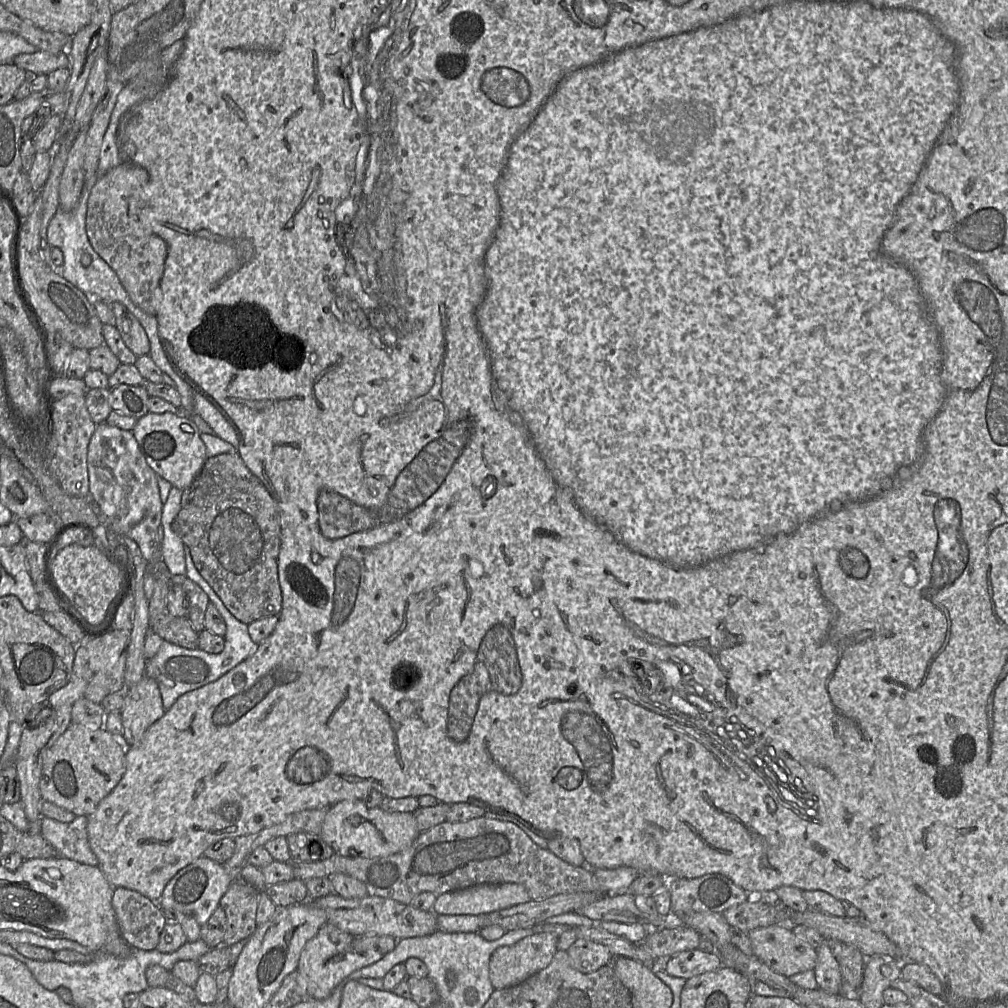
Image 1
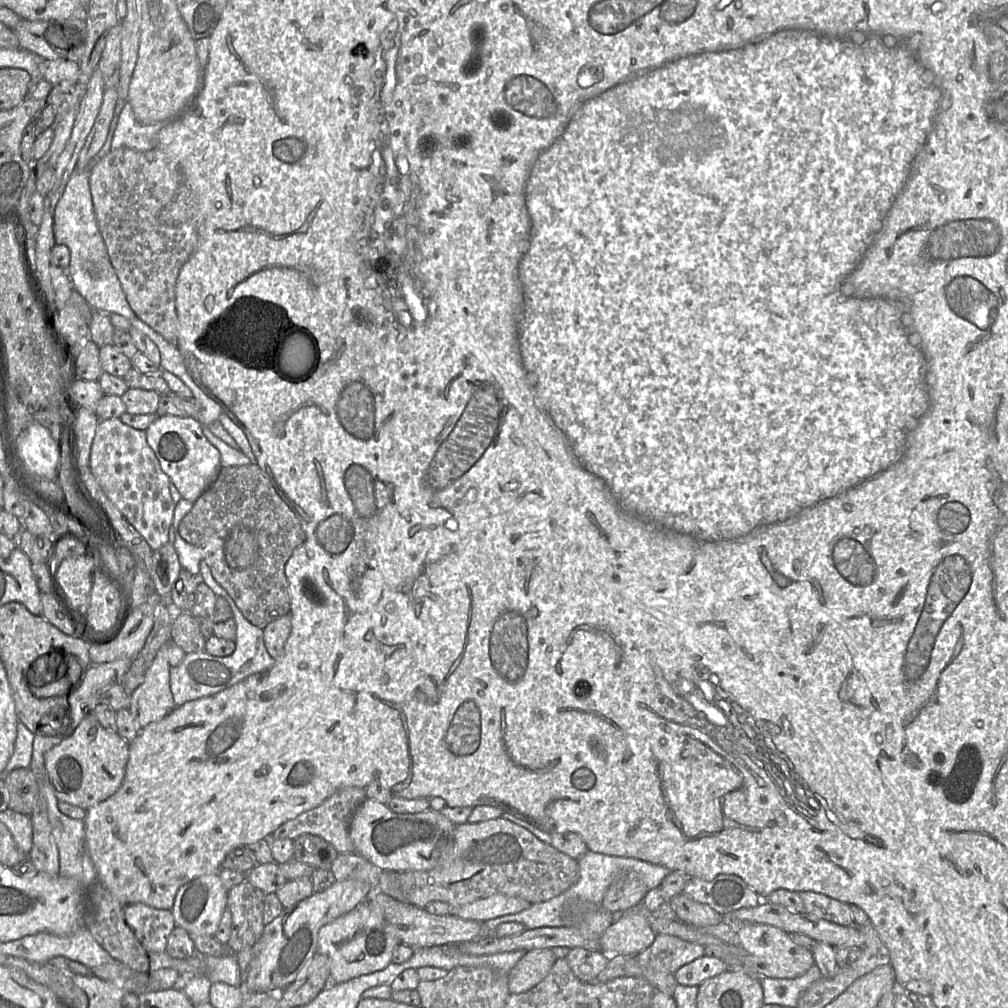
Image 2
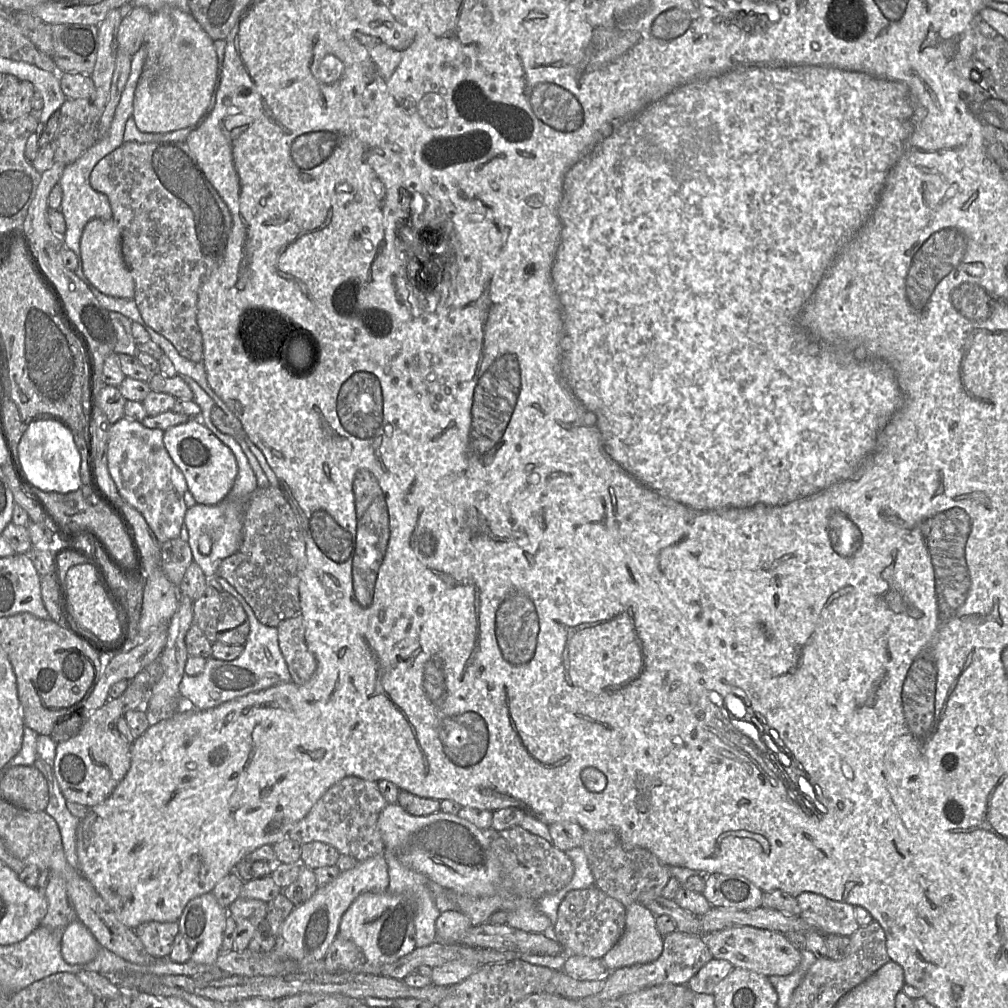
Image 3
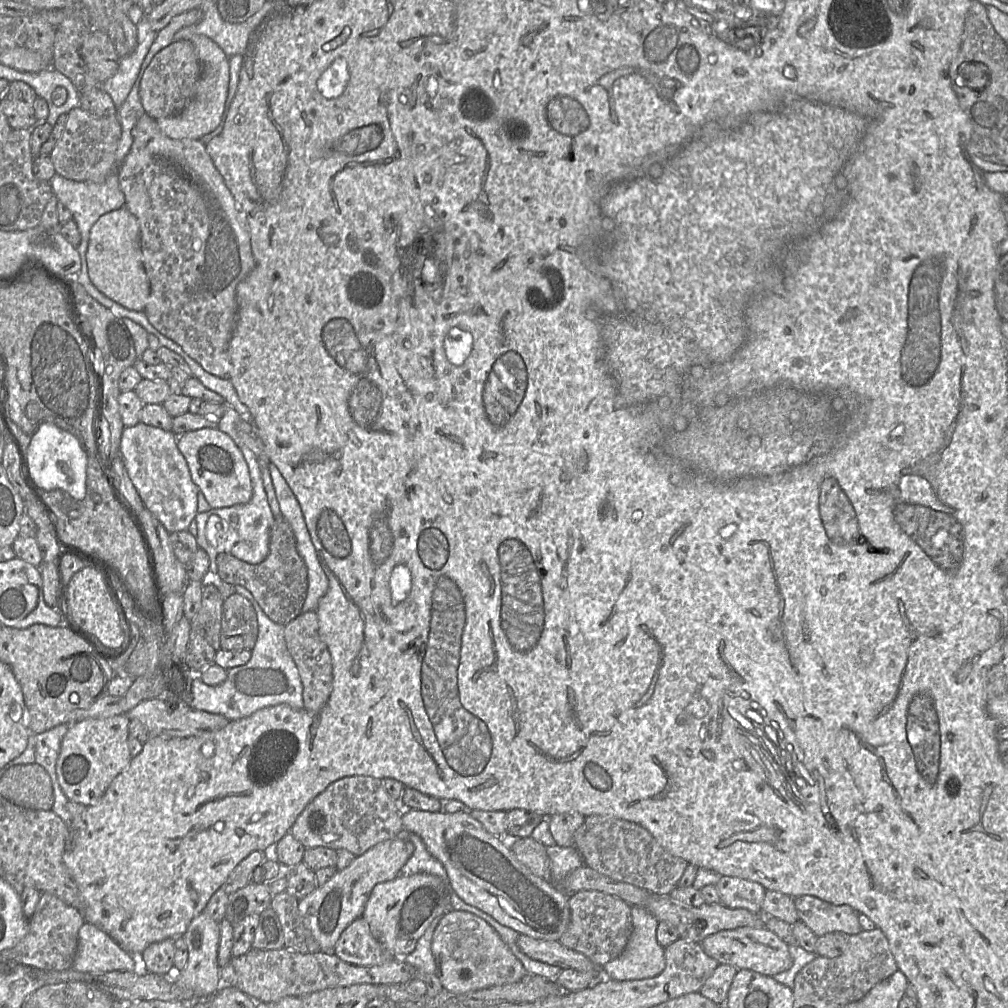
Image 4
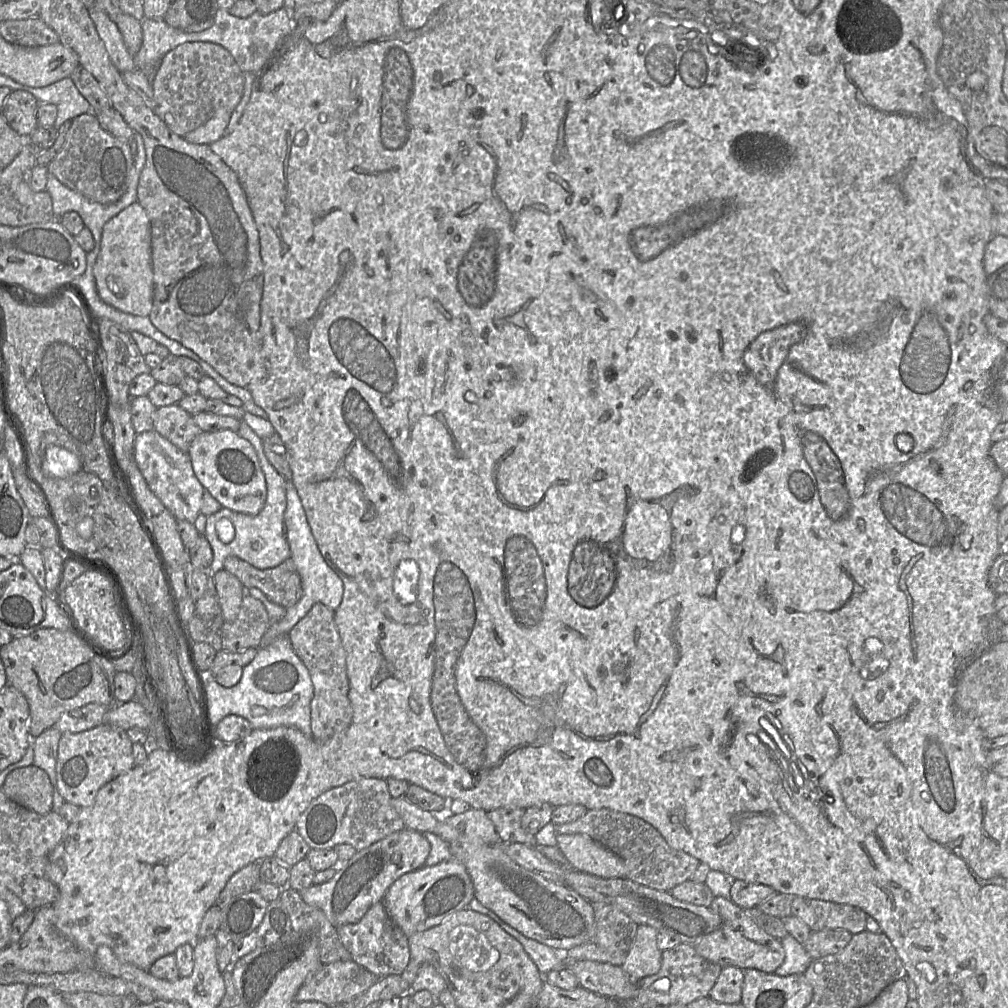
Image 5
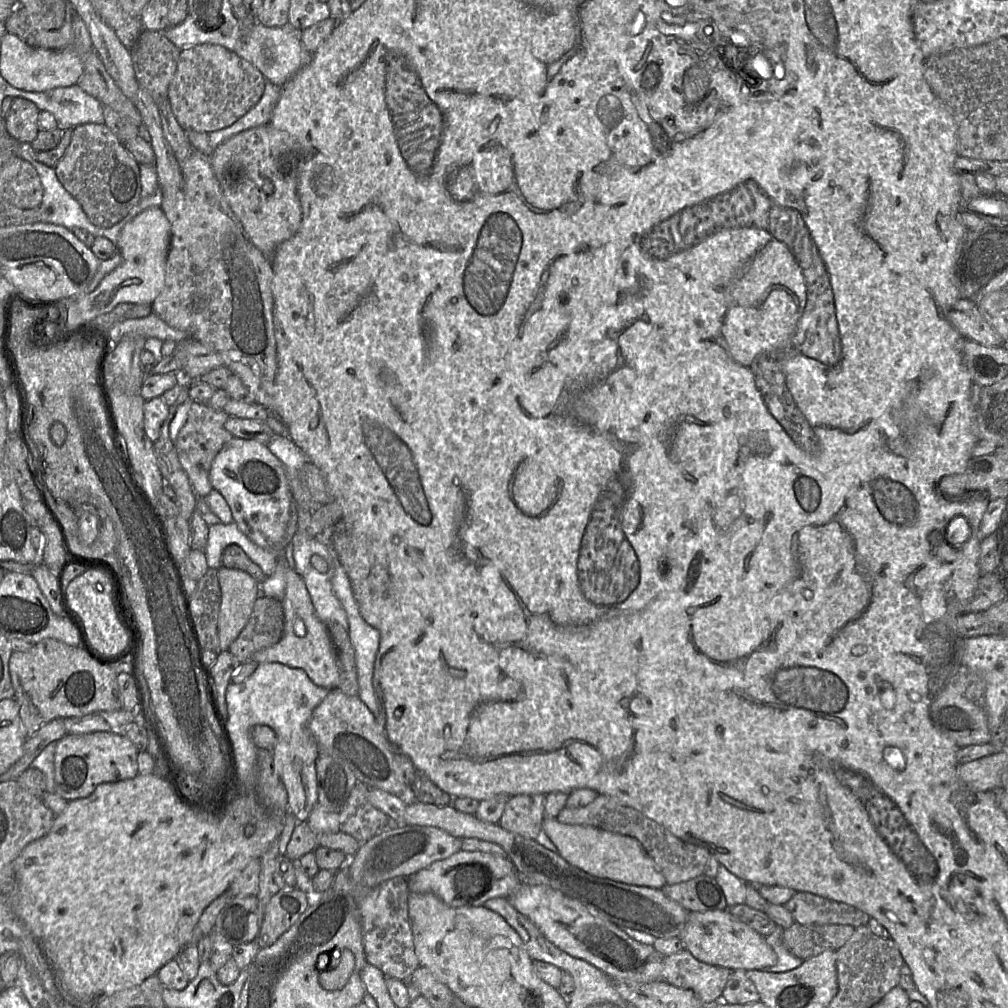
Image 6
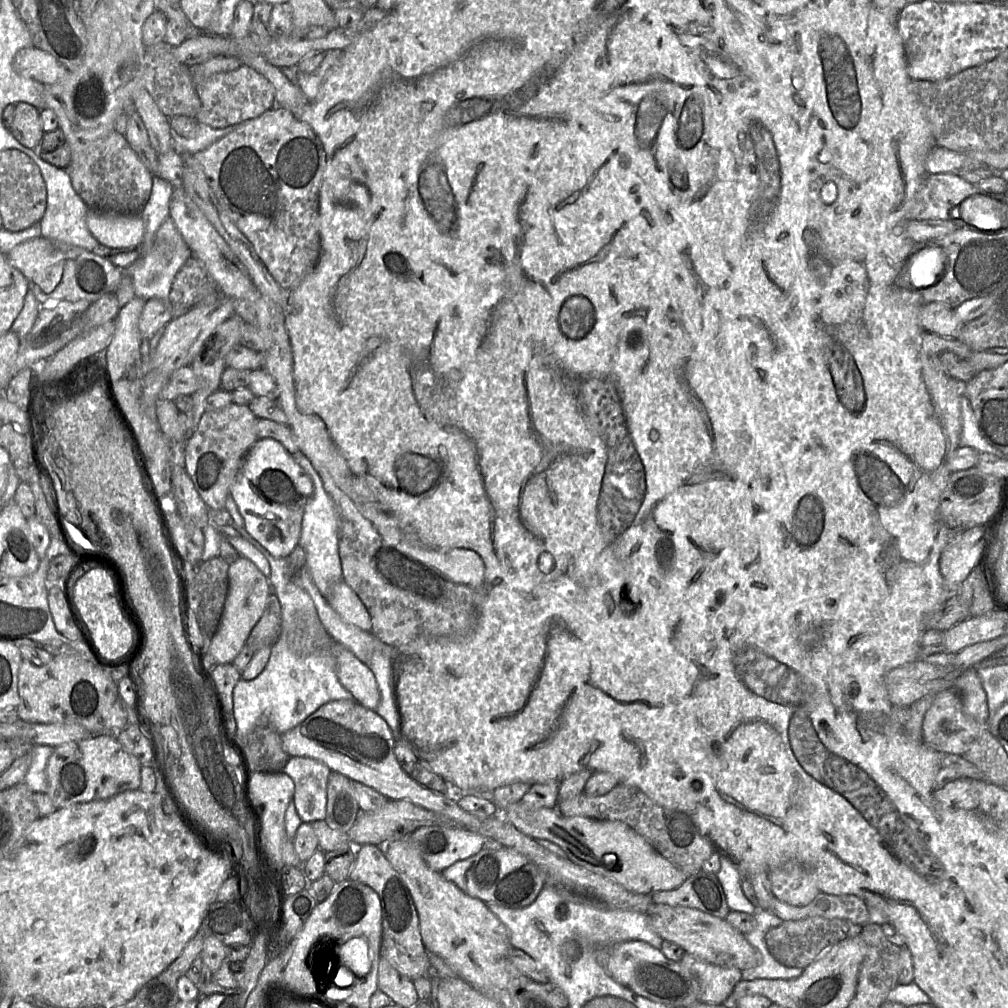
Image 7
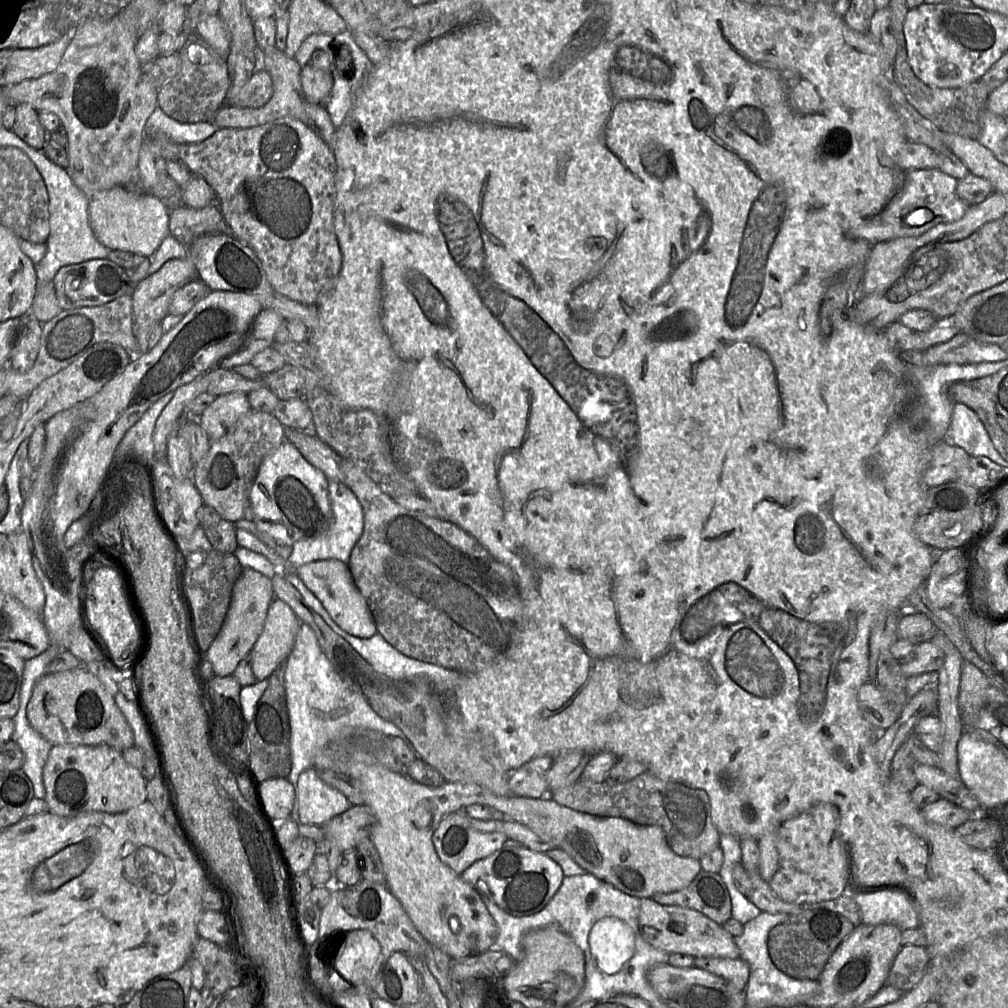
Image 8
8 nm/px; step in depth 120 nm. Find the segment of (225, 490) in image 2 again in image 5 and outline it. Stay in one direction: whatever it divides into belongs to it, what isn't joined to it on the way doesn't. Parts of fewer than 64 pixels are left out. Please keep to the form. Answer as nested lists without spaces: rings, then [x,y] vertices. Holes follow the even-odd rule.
[[[229,556],[224,561],[224,570],[236,576],[243,586],[261,590],[271,602],[284,608],[295,605],[301,598],[301,579],[292,558],[273,568],[258,569]]]

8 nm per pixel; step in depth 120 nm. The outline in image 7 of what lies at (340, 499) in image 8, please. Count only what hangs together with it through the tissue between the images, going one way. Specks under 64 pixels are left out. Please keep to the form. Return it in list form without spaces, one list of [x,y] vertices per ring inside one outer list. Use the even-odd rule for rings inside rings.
[[[296,452],[292,454],[292,457],[311,478],[314,487],[304,510],[298,545],[306,553],[305,566],[311,574],[315,585],[322,595],[327,598],[333,584],[343,580],[342,565],[339,557],[339,516],[333,500],[323,487],[321,477],[308,458],[302,452]]]

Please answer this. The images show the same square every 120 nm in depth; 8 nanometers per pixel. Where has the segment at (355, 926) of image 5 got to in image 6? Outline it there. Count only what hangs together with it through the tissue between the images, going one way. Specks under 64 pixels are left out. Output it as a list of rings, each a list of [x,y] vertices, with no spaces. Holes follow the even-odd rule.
[[[396,877],[371,890],[360,903],[360,923],[366,961],[387,978],[407,980],[420,967],[414,950],[409,918],[409,893],[407,878]]]

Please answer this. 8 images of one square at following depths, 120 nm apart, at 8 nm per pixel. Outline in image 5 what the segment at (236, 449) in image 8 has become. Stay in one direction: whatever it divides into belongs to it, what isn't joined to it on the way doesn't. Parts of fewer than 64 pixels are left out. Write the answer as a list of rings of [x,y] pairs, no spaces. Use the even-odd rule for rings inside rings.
[[[178,404],[157,408],[154,430],[186,454],[192,441],[202,432],[195,424],[193,415]]]

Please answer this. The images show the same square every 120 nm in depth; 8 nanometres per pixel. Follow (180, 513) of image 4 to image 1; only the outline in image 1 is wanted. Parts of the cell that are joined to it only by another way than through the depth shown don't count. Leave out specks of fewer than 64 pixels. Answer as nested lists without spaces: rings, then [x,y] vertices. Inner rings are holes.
[[[106,423],[97,424],[88,445],[87,466],[90,498],[105,515],[105,524],[101,525],[133,539],[150,561],[155,552],[161,550],[164,502],[160,497],[158,475],[147,464],[132,432]]]

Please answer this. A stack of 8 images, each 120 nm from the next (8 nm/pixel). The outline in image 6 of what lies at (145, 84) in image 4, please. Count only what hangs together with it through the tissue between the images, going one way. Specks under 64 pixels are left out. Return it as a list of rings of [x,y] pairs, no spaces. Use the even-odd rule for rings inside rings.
[[[203,44],[181,50],[177,71],[170,85],[168,101],[172,113],[184,131],[206,132],[221,130],[234,124],[262,98],[266,87],[263,74],[250,62],[220,45]]]

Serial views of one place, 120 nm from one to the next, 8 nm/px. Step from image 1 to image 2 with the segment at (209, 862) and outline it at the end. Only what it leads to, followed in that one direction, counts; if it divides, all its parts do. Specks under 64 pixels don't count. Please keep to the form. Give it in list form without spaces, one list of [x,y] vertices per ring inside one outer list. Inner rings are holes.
[[[219,873],[201,875],[183,884],[176,893],[171,909],[176,926],[186,930],[191,938],[197,935],[214,937],[227,908],[227,897],[228,890]]]

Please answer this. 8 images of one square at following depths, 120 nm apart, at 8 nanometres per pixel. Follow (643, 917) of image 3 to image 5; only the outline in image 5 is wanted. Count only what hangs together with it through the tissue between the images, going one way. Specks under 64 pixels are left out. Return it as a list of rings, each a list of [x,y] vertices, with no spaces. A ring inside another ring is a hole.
[[[638,925],[635,939],[628,952],[628,955],[621,965],[621,968],[630,978],[639,980],[650,975],[656,974],[661,967],[662,951],[657,944],[658,933],[655,928],[647,925]]]

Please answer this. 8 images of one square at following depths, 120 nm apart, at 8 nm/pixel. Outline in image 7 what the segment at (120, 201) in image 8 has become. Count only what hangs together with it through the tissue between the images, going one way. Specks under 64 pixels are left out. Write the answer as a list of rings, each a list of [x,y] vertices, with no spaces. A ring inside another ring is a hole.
[[[88,209],[87,228],[102,245],[113,249],[137,249],[143,242],[145,224],[139,214],[118,214]]]

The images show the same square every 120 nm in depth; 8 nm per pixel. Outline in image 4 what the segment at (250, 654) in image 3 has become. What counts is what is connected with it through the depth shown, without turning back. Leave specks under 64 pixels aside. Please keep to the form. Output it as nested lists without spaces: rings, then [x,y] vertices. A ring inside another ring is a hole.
[[[238,585],[233,586],[235,593],[251,602],[257,614],[258,637],[251,650],[251,658],[244,665],[227,669],[226,680],[217,686],[205,684],[199,676],[193,675],[189,680],[189,700],[186,703],[197,710],[222,715],[230,721],[248,717],[257,710],[279,704],[304,709],[303,685],[298,668],[285,642],[285,626],[273,622],[248,589]]]

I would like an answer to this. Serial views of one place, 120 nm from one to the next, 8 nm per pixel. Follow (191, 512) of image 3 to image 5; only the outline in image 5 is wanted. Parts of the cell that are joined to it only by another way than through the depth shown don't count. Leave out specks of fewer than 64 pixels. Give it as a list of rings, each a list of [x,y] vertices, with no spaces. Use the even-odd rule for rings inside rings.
[[[241,420],[237,434],[253,446],[265,475],[267,497],[262,510],[257,515],[248,515],[222,508],[207,517],[204,537],[213,551],[213,560],[208,570],[208,576],[224,569],[224,561],[229,556],[236,556],[255,568],[273,568],[291,558],[291,551],[287,542],[284,513],[287,505],[285,479],[267,460],[260,439],[254,431]]]

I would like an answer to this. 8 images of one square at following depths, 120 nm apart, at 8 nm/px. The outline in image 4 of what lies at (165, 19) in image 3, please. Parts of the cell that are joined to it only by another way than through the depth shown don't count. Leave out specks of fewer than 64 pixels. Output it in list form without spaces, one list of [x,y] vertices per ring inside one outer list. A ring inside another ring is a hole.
[[[194,34],[189,42],[193,44],[202,64],[202,76],[193,100],[179,114],[157,119],[161,131],[173,139],[200,140],[203,136],[215,131],[224,121],[227,114],[227,98],[230,85],[229,58],[210,38]]]

